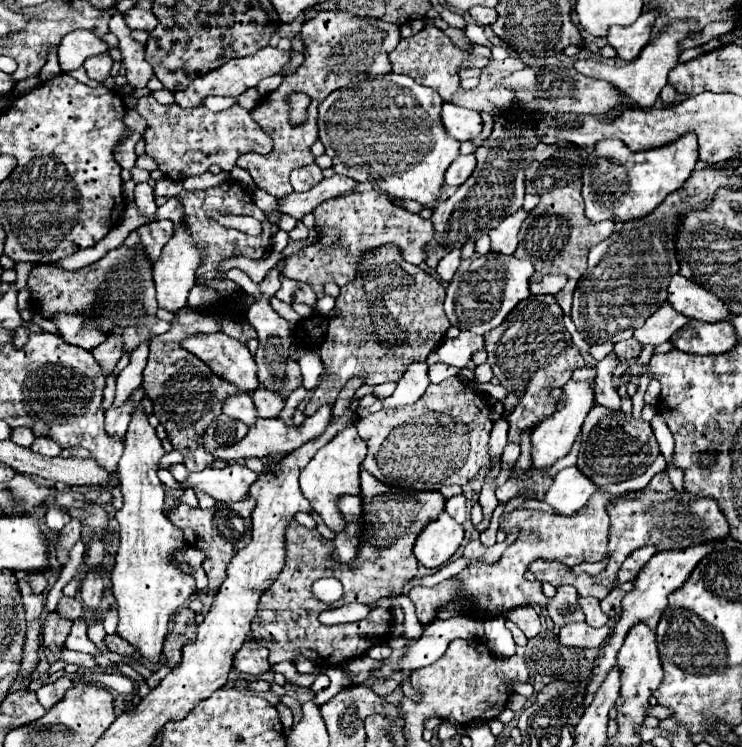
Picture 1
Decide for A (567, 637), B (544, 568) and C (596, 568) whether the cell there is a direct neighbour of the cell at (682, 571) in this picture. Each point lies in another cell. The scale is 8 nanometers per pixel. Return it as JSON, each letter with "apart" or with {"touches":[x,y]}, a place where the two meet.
{"A":{"touches":[607,639]},"B":{"touches":[689,545]},"C":"apart"}

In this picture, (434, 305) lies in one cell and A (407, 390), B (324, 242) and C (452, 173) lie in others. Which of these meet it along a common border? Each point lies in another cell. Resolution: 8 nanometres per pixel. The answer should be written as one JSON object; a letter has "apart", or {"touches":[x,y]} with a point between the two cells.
{"A":{"touches":[408,366]},"B":{"touches":[377,247]},"C":"apart"}

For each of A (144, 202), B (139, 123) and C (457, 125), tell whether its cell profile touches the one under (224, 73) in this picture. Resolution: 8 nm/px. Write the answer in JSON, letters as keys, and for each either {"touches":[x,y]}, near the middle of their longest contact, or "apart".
{"A":"apart","B":"apart","C":"apart"}

